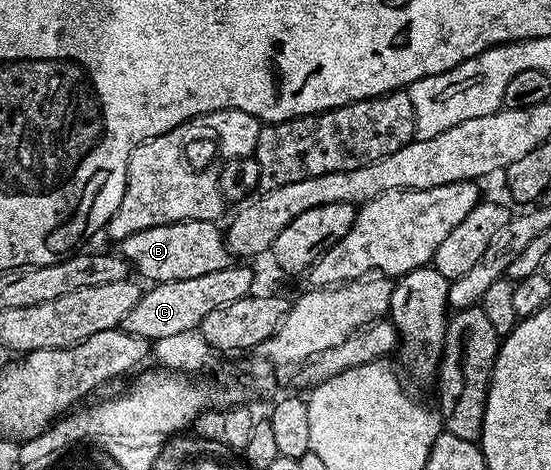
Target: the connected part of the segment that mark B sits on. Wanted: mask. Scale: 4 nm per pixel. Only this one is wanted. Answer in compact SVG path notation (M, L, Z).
M178 221L170 225L154 225L154 229L142 229L142 233L130 233L130 237L119 240L118 251L128 262L129 268L141 275L141 280L152 279L148 281L153 284L218 273L218 269L230 266L234 256L228 250L225 232L221 228L219 231L216 226L213 221Z

